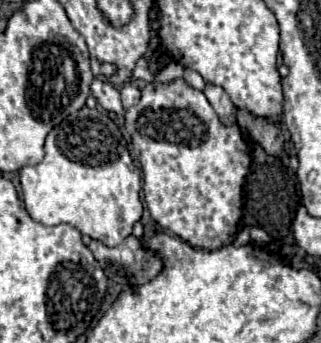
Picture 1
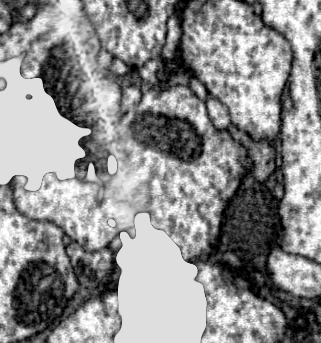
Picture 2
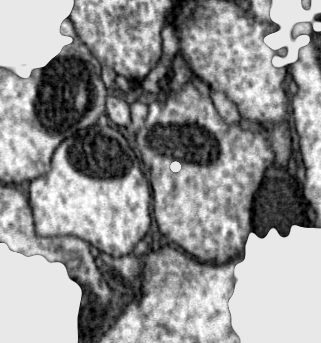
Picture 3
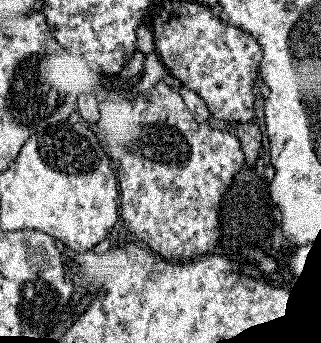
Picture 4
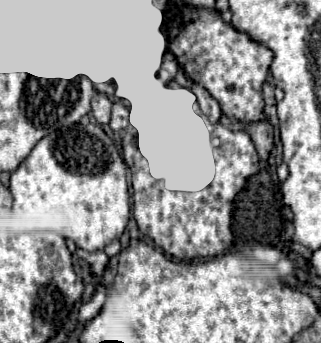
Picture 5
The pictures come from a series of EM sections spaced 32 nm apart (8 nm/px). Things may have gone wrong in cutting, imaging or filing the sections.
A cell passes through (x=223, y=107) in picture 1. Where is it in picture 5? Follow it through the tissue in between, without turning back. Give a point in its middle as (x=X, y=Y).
(x=207, y=104)

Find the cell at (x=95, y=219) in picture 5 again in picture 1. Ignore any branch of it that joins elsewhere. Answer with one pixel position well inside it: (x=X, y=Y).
(x=87, y=180)

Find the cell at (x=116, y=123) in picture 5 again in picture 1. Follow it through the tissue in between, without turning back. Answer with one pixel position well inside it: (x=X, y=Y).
(x=130, y=95)

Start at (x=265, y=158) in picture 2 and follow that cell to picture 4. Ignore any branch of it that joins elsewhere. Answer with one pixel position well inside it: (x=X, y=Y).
(x=248, y=134)

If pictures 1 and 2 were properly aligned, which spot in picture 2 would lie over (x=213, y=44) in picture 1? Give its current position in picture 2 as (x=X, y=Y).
(x=225, y=63)

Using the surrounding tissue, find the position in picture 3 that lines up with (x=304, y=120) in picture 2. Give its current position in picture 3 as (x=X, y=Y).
(x=313, y=102)

